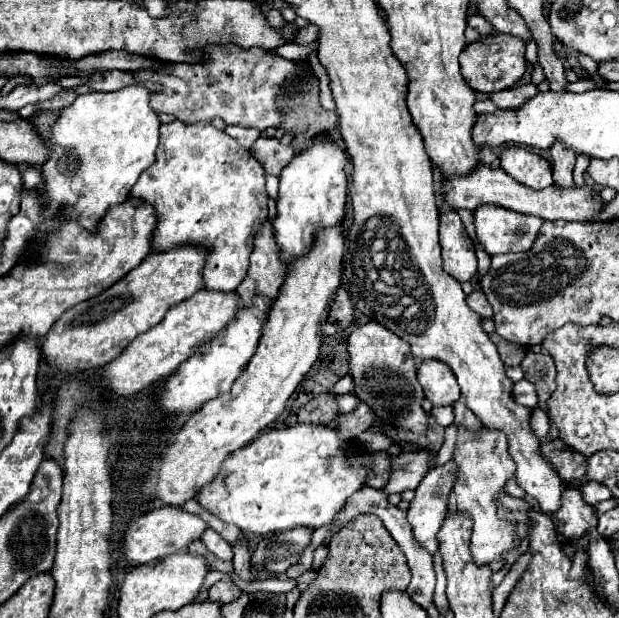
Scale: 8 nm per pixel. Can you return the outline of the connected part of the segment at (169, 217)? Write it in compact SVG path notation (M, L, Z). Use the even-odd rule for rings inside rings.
M176 119L176 121L160 127L160 147L158 147L158 153L156 153L156 163L140 175L140 179L138 179L136 185L132 187L132 193L130 193L130 195L144 199L146 203L154 205L154 209L156 209L158 227L156 227L154 239L152 239L152 249L154 249L154 251L158 251L158 249L160 249L160 251L168 251L168 249L172 249L174 245L180 245L180 243L202 243L202 245L208 245L208 251L210 251L210 253L208 253L208 257L206 257L206 267L204 267L206 289L234 291L234 289L242 283L242 279L246 277L246 273L248 273L248 265L250 265L248 257L250 257L250 253L252 253L252 249L254 249L254 237L256 237L256 233L264 227L266 217L268 217L268 195L266 195L264 179L266 179L266 173L264 173L262 165L250 155L248 149L244 149L244 147L242 147L236 139L232 139L228 133L218 131L212 123L206 123L206 121L188 125L188 123Z

